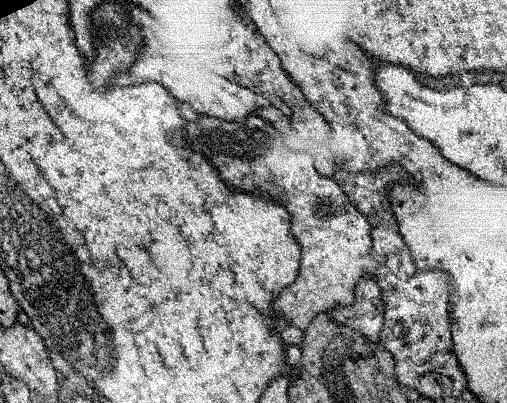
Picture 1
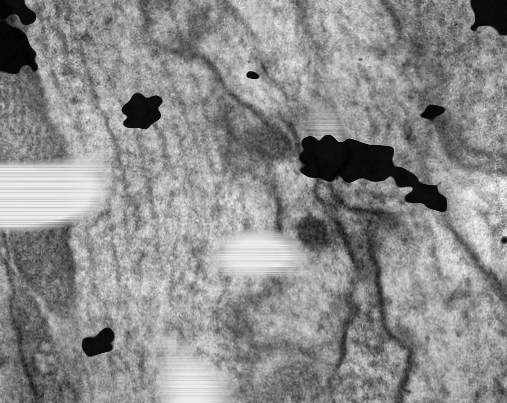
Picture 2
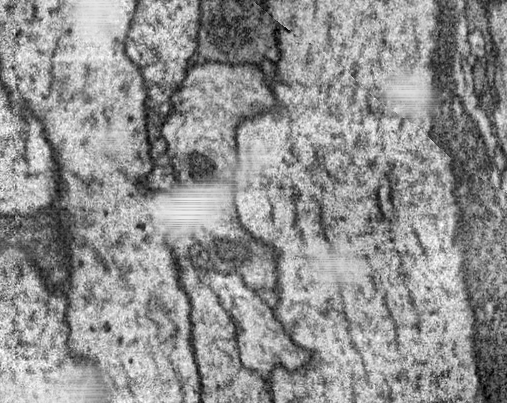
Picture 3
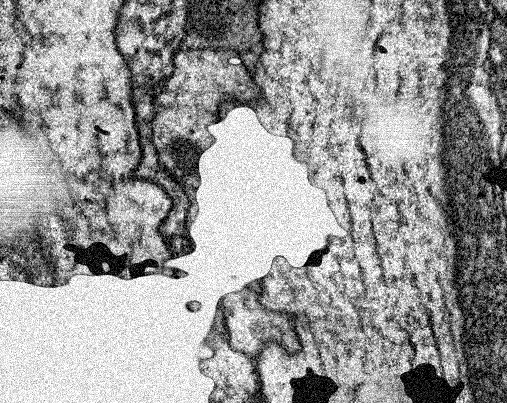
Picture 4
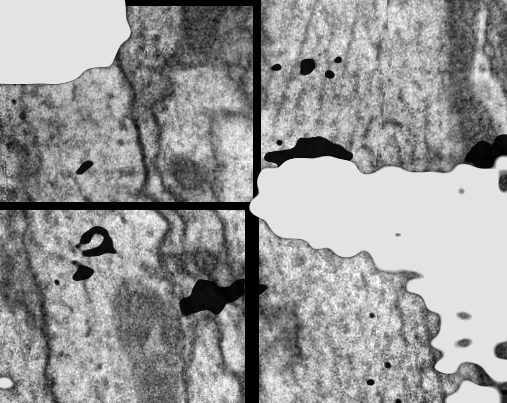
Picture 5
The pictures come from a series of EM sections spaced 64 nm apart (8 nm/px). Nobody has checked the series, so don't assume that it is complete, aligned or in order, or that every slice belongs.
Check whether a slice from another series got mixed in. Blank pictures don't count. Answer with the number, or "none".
none

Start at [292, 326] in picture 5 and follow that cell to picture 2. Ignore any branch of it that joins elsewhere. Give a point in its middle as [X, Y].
[229, 47]

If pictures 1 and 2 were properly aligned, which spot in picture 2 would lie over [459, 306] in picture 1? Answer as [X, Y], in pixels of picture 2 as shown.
[411, 381]

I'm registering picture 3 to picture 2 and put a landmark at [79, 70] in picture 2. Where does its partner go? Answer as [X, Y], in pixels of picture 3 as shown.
[426, 354]

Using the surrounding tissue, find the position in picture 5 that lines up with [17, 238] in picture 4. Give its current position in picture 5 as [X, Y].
[9, 256]

